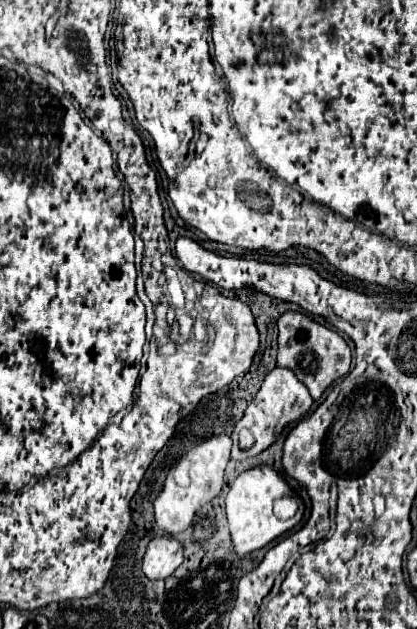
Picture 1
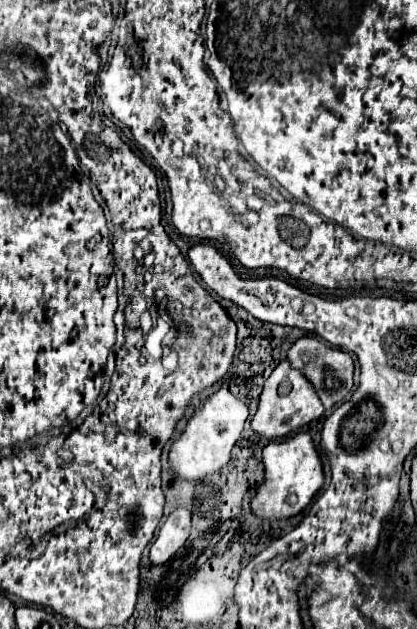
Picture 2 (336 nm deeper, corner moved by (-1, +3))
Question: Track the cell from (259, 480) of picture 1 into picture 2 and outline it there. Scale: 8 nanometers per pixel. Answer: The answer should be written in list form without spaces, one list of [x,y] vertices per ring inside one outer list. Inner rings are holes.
[[[298,432],[282,442],[270,442],[262,452],[264,468],[266,468],[266,482],[258,488],[258,494],[252,500],[252,510],[260,518],[290,518],[300,514],[312,498],[318,494],[318,490],[324,486],[324,470],[322,470],[322,458],[312,442],[312,436],[308,432]],[[296,494],[296,504],[288,502],[288,496]]]

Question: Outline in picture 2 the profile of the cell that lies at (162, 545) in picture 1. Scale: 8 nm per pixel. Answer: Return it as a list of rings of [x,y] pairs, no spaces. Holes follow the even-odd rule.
[[[178,508],[166,518],[158,538],[150,548],[152,564],[164,564],[182,548],[190,534],[190,518],[192,514],[186,508]]]

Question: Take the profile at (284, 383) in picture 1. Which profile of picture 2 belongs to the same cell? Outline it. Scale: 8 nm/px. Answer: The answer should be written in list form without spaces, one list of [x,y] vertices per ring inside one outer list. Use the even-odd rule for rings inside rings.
[[[282,360],[264,384],[264,390],[260,394],[258,412],[252,420],[252,428],[254,428],[254,432],[258,432],[260,436],[266,436],[266,438],[284,438],[284,436],[296,432],[300,426],[320,418],[322,414],[324,414],[324,406],[312,386],[312,382],[308,382],[308,378],[304,374],[300,374],[300,370],[292,368],[288,360]]]

